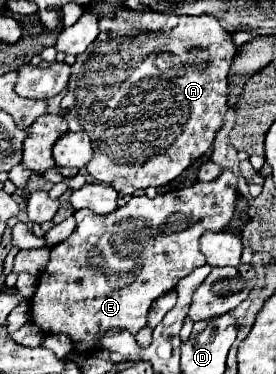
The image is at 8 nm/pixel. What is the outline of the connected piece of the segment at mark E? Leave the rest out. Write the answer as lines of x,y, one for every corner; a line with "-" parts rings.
223,170
211,182
197,182
163,196
133,196
123,208
117,208
107,216
77,210
77,226
73,234
51,248
49,264
43,270
37,290
31,298
31,321
45,332
69,334
73,348
85,354
101,348
101,330
125,328
131,334
137,334
139,328
147,326
147,312
153,300
173,290
181,278
205,264
205,256
199,252
199,236
207,230
223,230
229,224
235,210
235,196
237,176
231,170

